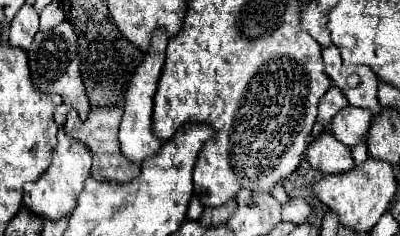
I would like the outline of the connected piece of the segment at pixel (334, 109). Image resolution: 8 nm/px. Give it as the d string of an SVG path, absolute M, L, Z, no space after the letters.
M331 86L329 92L327 92L327 94L321 98L321 102L319 102L319 118L317 118L317 120L325 124L325 130L329 130L331 118L333 118L343 106L347 106L345 94L339 92L337 86Z

